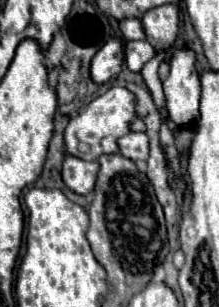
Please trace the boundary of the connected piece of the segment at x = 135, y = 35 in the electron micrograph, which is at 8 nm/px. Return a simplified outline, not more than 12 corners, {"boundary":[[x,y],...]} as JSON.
{"boundary":[[138,18],[120,20],[126,40],[144,40],[144,26]]}

